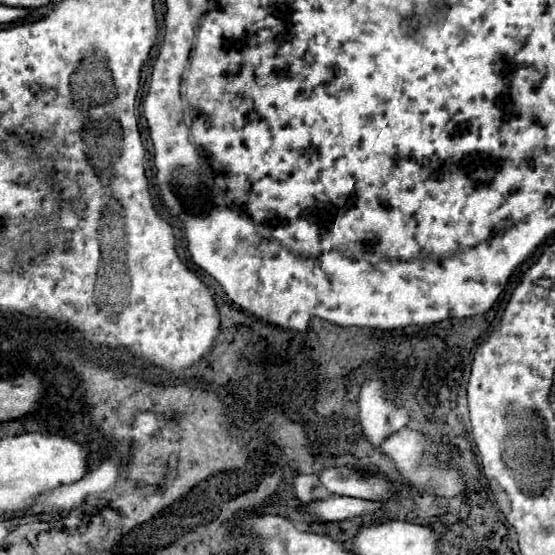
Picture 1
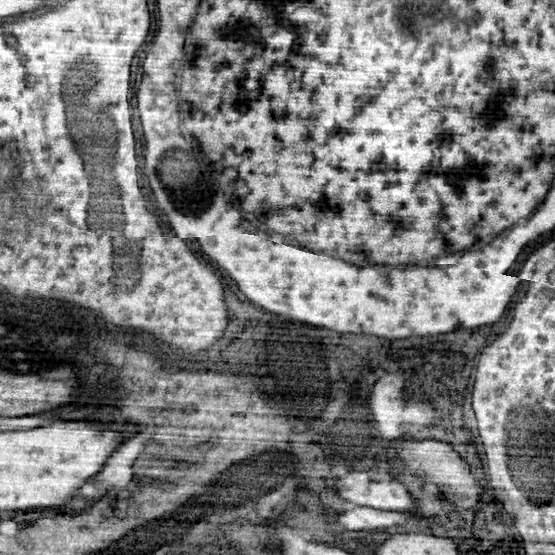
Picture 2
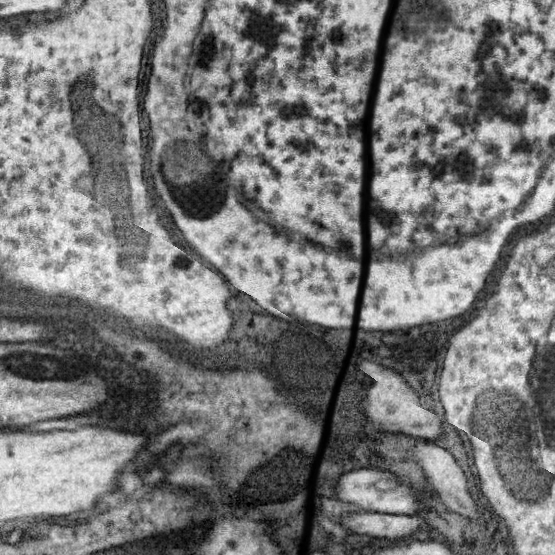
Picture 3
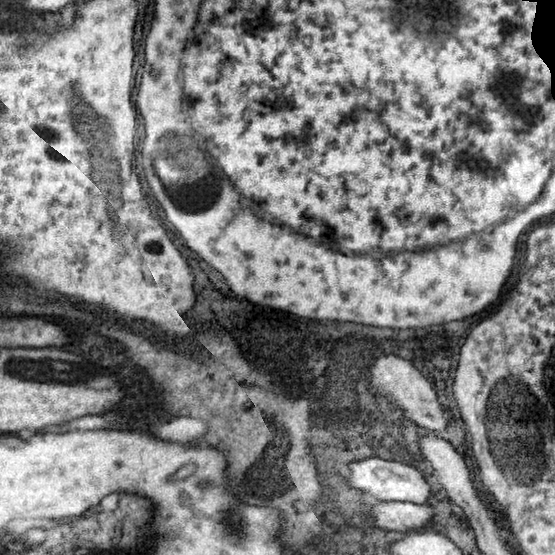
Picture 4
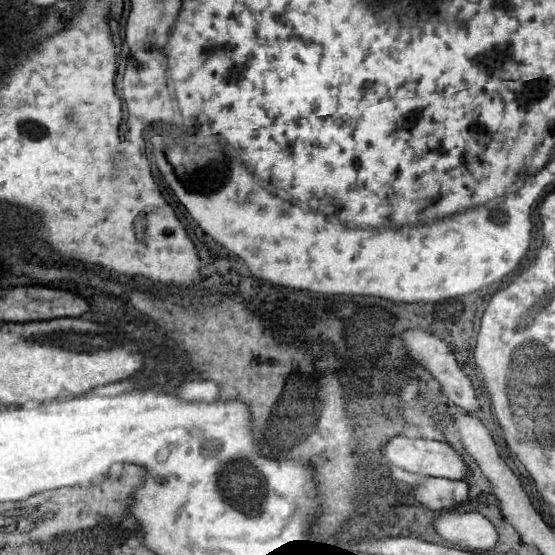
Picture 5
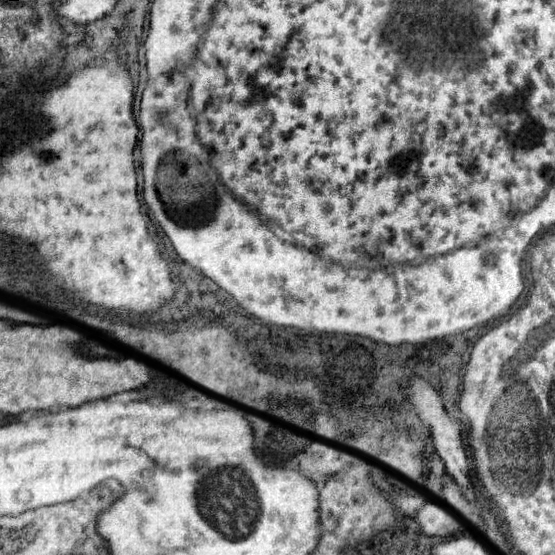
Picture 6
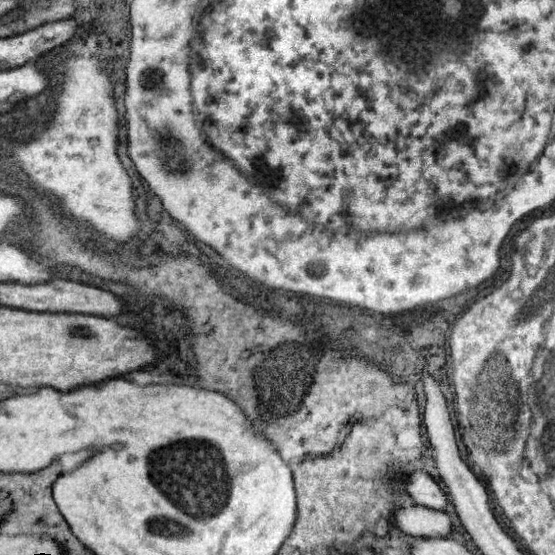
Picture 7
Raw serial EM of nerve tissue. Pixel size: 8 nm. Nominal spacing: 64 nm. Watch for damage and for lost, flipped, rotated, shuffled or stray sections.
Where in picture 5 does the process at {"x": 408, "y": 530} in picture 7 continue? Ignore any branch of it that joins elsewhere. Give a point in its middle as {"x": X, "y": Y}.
{"x": 439, "y": 493}

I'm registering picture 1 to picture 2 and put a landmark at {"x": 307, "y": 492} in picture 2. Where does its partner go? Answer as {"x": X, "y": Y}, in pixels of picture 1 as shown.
{"x": 301, "y": 483}

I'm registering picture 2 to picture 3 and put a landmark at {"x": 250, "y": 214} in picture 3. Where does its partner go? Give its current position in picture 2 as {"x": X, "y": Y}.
{"x": 240, "y": 217}

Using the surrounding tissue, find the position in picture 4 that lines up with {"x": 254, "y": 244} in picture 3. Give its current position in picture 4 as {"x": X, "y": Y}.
{"x": 245, "y": 237}

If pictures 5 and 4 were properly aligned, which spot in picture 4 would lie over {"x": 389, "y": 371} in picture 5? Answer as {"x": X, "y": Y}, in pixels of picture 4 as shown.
{"x": 368, "y": 396}

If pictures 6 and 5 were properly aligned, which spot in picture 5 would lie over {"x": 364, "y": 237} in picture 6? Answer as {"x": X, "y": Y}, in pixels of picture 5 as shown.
{"x": 373, "y": 198}

